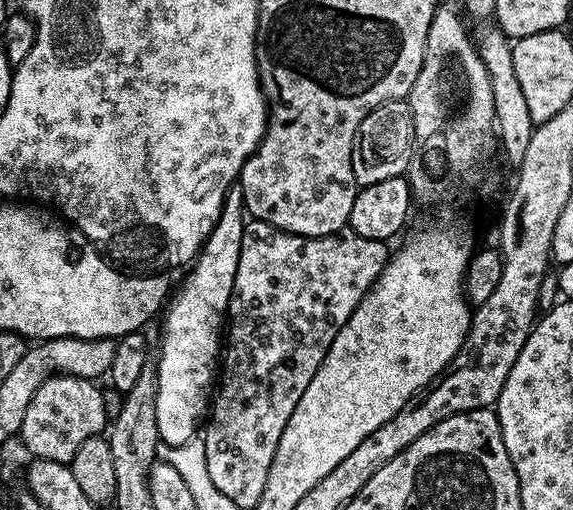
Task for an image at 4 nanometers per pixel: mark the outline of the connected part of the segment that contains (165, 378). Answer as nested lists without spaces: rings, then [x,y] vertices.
[[[236,184],[229,188],[219,218],[213,224],[213,232],[209,232],[198,257],[186,271],[188,274],[183,287],[176,292],[175,299],[167,306],[167,315],[163,318],[163,335],[159,338],[159,358],[157,357],[157,432],[164,447],[184,446],[186,442],[192,441],[196,437],[195,429],[198,426],[200,429],[208,413],[213,383],[217,378],[217,363],[221,358],[221,339],[225,334],[227,305],[231,302],[233,280],[237,280],[237,260],[241,256],[244,225],[243,193]]]

